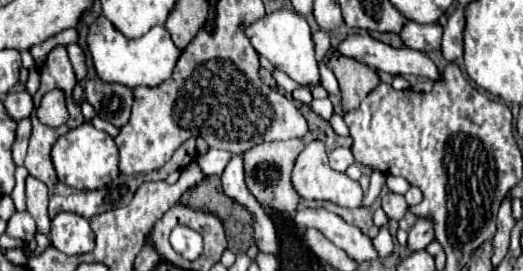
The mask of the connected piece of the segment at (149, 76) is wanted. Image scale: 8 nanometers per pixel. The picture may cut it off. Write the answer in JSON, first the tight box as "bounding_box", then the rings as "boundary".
{"bounding_box":[87,16,181,88],"boundary":[[[99,16],[89,26],[87,46],[93,56],[97,76],[103,82],[119,82],[129,88],[159,86],[163,80],[167,80],[171,76],[171,72],[177,64],[177,58],[181,54],[181,50],[173,44],[165,26],[161,26],[161,24],[153,26],[145,36],[131,40],[131,38],[125,38],[105,16]]]}

